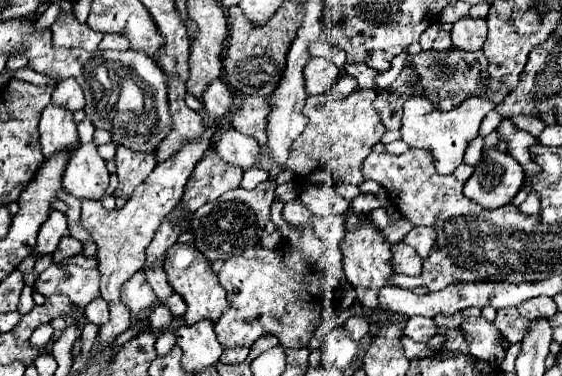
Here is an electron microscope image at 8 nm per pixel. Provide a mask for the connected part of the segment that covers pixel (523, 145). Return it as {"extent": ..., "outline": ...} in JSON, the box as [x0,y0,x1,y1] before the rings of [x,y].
{"extent":[499,119,541,179],"outline":[[[509,119],[501,121],[499,131],[501,131],[505,143],[509,145],[509,153],[519,161],[519,164],[523,168],[525,179],[541,173],[541,167],[531,161],[531,155],[529,155],[529,147],[537,141],[533,135],[529,135],[528,132],[515,127],[515,124]]]}

